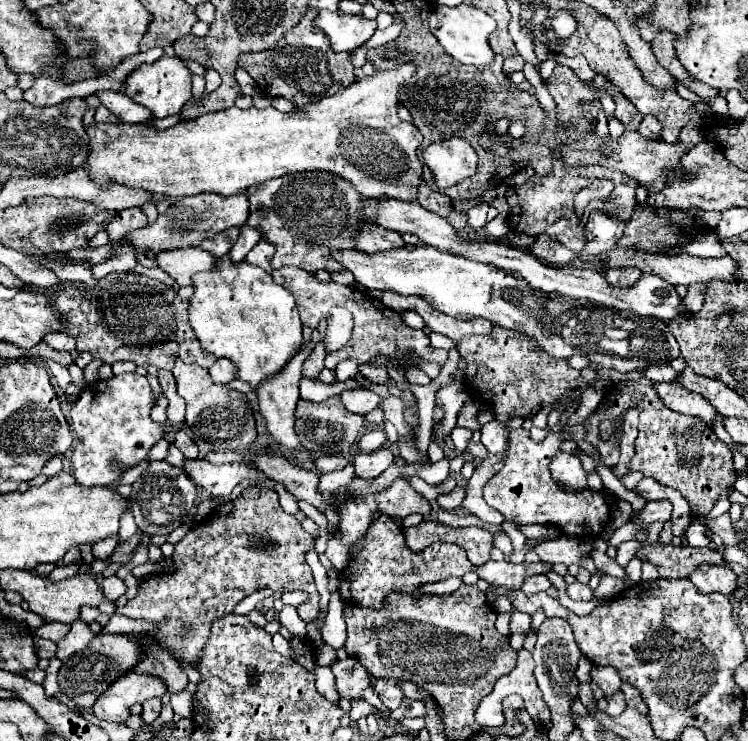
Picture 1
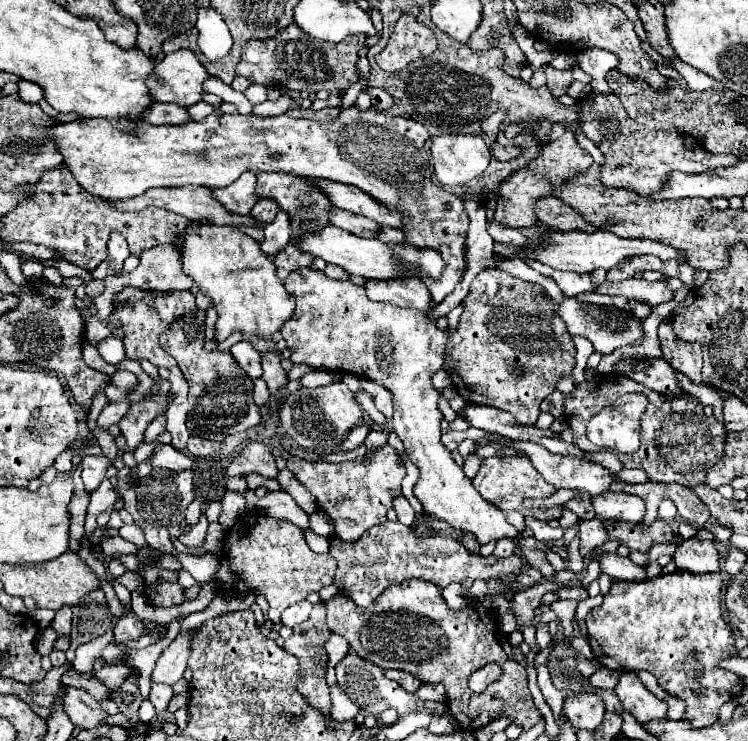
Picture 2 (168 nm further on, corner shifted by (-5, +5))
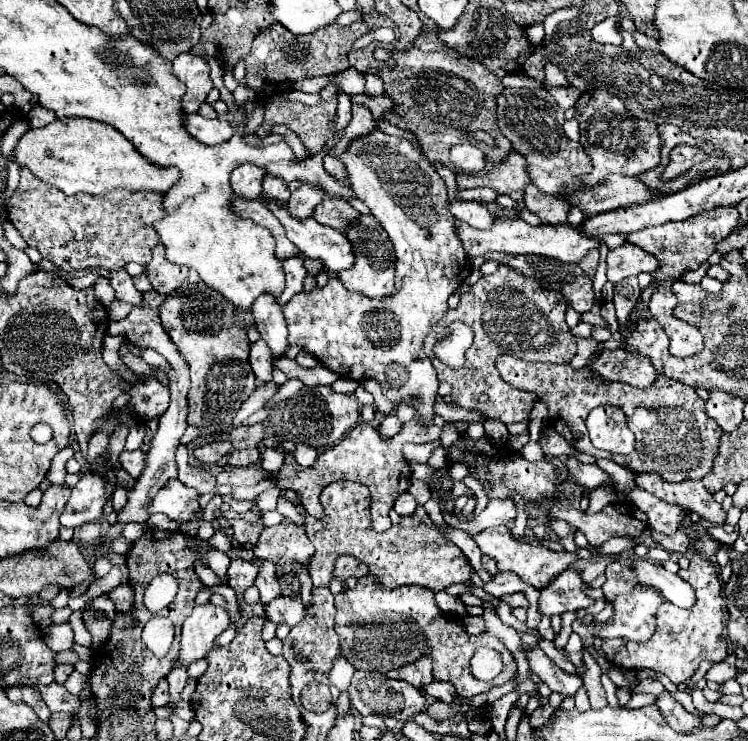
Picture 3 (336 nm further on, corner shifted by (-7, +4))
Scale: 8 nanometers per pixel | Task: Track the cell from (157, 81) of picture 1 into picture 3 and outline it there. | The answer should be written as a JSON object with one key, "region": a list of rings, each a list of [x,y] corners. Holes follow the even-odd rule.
{"region":[[[185,52],[173,60],[171,72],[175,72],[175,76],[187,86],[187,92],[181,100],[183,112],[197,112],[213,88],[213,82],[209,78],[209,64],[205,58]]]}

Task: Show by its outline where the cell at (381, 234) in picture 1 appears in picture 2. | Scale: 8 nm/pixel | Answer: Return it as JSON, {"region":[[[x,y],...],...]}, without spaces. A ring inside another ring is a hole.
{"region":[[[331,209],[329,221],[331,221],[331,225],[347,229],[357,237],[375,237],[377,235],[377,223],[373,223],[371,219],[367,219],[363,215],[345,213],[341,209]]]}

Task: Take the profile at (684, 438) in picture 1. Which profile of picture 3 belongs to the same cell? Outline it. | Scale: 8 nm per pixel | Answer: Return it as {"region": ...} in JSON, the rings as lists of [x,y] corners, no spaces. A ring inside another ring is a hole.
{"region":[[[499,356],[497,358],[497,370],[503,376],[505,382],[509,382],[513,388],[517,390],[527,390],[527,392],[535,392],[539,396],[539,400],[547,402],[549,406],[549,424],[553,422],[553,428],[577,450],[581,452],[589,452],[591,456],[599,456],[599,458],[607,458],[605,452],[595,450],[591,446],[587,428],[585,428],[585,418],[587,414],[601,404],[615,404],[621,406],[627,412],[627,426],[631,432],[635,434],[637,440],[637,448],[631,456],[611,456],[617,464],[621,464],[627,470],[633,470],[637,474],[659,474],[663,480],[667,482],[683,482],[683,480],[701,480],[713,466],[713,460],[719,452],[719,438],[723,434],[723,430],[719,430],[719,424],[707,416],[707,412],[703,410],[703,400],[699,398],[699,394],[695,390],[691,390],[691,386],[683,386],[677,380],[671,380],[667,376],[659,376],[657,382],[647,388],[647,390],[639,390],[633,388],[629,384],[621,384],[621,382],[607,382],[603,378],[599,378],[599,374],[593,374],[585,368],[581,368],[579,372],[575,372],[569,364],[539,364],[539,362],[525,362],[519,360],[515,356]]]}

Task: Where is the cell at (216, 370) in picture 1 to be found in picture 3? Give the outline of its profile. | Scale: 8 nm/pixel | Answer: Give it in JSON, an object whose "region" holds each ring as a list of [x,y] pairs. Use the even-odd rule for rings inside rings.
{"region":[[[257,340],[249,348],[249,364],[257,376],[259,382],[269,382],[271,372],[273,372],[273,362],[271,362],[271,352],[265,342]]]}

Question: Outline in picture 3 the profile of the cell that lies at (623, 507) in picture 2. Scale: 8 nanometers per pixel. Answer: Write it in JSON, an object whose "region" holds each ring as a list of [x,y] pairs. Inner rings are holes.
{"region":[[[489,500],[487,508],[469,522],[459,522],[457,518],[449,520],[447,516],[445,516],[445,520],[455,528],[465,530],[467,534],[477,534],[477,532],[481,532],[485,528],[493,528],[493,526],[499,526],[499,524],[513,522],[515,512],[517,512],[517,506],[515,506],[513,500]]]}

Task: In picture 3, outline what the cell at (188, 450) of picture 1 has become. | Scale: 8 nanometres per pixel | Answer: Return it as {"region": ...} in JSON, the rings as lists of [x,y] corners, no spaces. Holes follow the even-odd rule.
{"region":[[[209,442],[193,450],[195,458],[203,464],[215,464],[219,458],[227,456],[231,452],[231,442]]]}

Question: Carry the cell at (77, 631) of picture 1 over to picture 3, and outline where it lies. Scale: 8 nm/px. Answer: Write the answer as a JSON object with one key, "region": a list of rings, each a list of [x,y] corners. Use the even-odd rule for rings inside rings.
{"region":[[[11,686],[11,688],[7,688],[5,692],[7,692],[9,700],[29,704],[29,706],[37,712],[37,716],[39,716],[43,722],[49,720],[51,712],[47,710],[47,706],[43,706],[43,698],[39,698],[39,692],[37,692],[35,688],[27,688],[27,686]]]}

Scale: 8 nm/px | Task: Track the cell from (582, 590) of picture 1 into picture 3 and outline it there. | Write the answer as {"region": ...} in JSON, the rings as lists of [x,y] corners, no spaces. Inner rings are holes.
{"region":[[[565,570],[547,586],[541,590],[539,598],[539,612],[541,614],[563,614],[563,612],[573,612],[579,608],[589,608],[595,600],[585,596],[581,590],[583,582],[575,570]]]}

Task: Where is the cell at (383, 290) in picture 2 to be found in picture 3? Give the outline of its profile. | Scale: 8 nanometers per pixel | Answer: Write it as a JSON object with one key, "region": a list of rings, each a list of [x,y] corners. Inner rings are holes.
{"region":[[[371,214],[361,216],[357,226],[353,226],[347,232],[347,238],[353,242],[353,248],[355,248],[355,266],[351,270],[345,270],[339,274],[339,280],[343,282],[343,286],[351,292],[359,292],[369,298],[391,296],[395,290],[395,282],[393,282],[395,266],[387,264],[387,262],[395,262],[395,252],[393,252],[393,246],[389,242],[385,230],[379,226],[379,222]]]}

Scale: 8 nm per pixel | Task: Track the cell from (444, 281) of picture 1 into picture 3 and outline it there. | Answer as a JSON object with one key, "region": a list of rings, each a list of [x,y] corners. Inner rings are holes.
{"region":[[[267,202],[267,208],[279,218],[279,222],[283,224],[283,228],[287,232],[287,238],[299,248],[299,252],[305,258],[319,260],[331,272],[343,272],[343,270],[349,270],[355,264],[353,244],[351,244],[351,240],[343,232],[337,232],[337,230],[333,230],[329,226],[323,226],[323,224],[315,222],[315,218],[307,218],[307,220],[291,218],[291,214],[287,212],[287,206],[277,206],[273,202]]]}

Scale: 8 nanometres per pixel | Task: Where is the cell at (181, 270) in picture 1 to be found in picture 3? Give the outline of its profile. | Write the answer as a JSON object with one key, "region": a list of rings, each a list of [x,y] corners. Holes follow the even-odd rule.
{"region":[[[157,244],[153,248],[153,260],[147,264],[147,278],[157,292],[161,294],[173,292],[181,282],[187,280],[187,276],[189,276],[187,268],[175,266],[165,258],[163,244]]]}

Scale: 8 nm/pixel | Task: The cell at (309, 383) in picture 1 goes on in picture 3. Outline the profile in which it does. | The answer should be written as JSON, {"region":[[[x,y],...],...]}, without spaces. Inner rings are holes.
{"region":[[[271,380],[271,382],[267,382],[267,384],[261,384],[261,386],[257,386],[257,390],[247,398],[247,402],[239,408],[239,412],[237,412],[237,416],[235,416],[235,426],[239,426],[243,420],[247,420],[255,410],[259,410],[259,408],[263,408],[275,394],[277,394],[277,390],[279,390],[279,386]]]}

